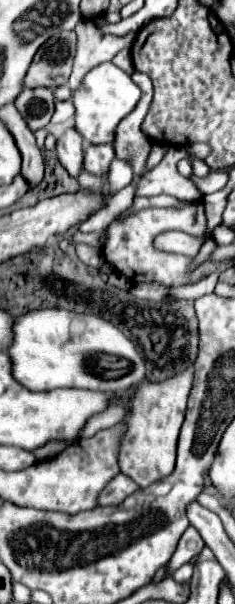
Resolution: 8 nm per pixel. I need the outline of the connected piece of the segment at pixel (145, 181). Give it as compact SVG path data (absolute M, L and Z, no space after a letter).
M170 146L161 162L154 166L148 174L138 182L136 196L157 196L166 194L179 200L197 201L203 194L194 183L178 172L177 164L188 156L188 151L182 146Z

